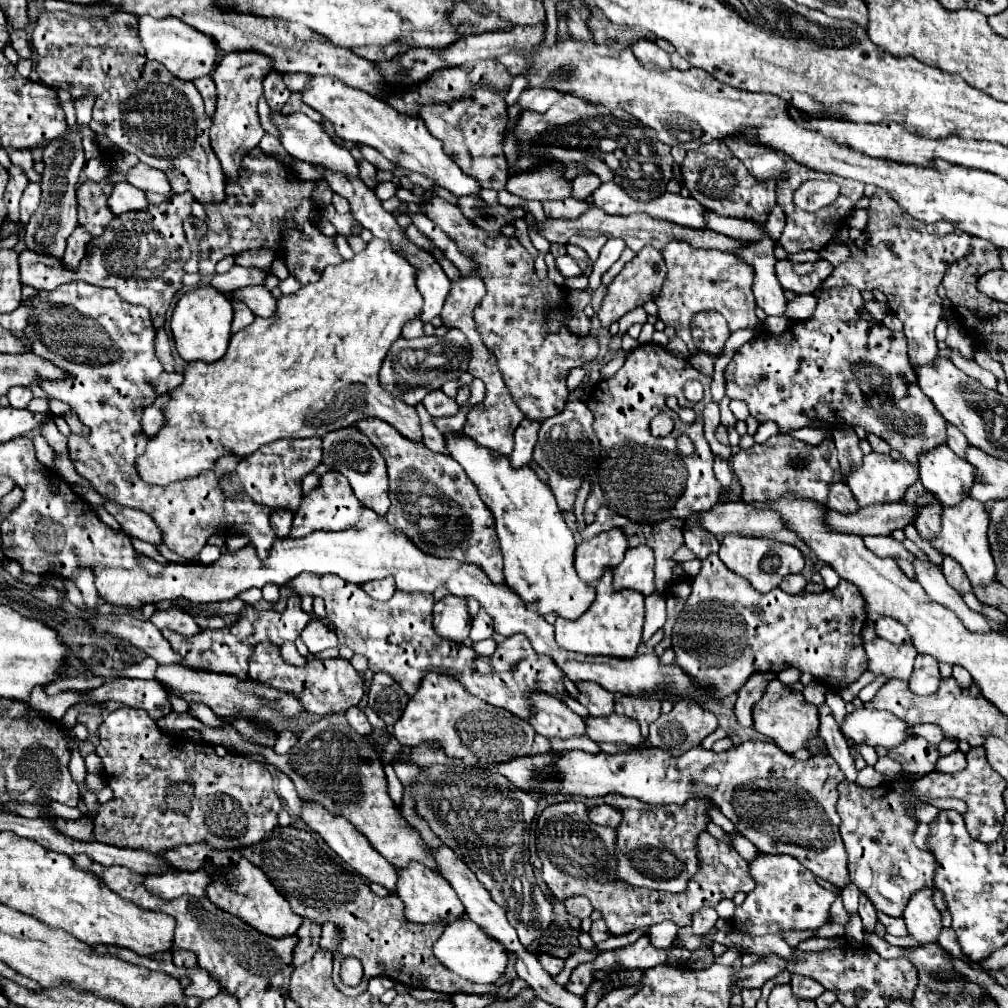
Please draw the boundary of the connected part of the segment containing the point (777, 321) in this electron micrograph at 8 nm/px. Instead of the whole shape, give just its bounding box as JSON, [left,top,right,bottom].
[765,316,793,335]

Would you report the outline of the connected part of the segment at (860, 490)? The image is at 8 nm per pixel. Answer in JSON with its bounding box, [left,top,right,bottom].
[845,453,919,507]

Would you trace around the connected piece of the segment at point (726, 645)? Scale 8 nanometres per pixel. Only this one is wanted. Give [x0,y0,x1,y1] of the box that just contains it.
[641,553,867,704]

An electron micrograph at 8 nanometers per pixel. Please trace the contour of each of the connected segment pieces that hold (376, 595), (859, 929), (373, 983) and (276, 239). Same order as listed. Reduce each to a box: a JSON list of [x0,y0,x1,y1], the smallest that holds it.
[[361,577,395,601],[845,913,863,943],[369,977,395,995],[199,149,343,285]]

